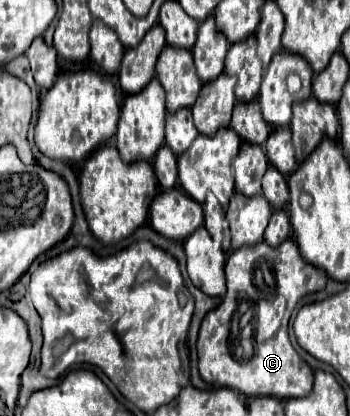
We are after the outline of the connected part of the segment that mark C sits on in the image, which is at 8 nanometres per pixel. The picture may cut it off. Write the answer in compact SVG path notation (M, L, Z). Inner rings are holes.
M290 239L278 247L262 241L234 251L226 261L226 295L200 327L200 377L214 387L232 387L250 399L260 395L276 399L306 397L312 391L314 373L296 355L288 339L288 324L296 303L308 293L322 291L326 281L322 269L302 261L296 243ZM256 277L266 277L266 293L258 287Z

